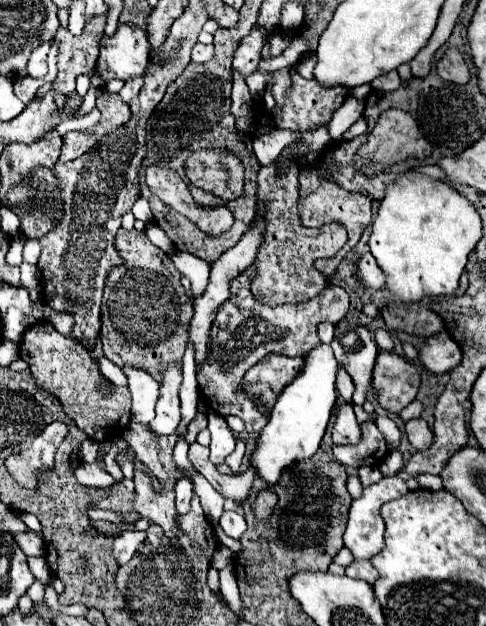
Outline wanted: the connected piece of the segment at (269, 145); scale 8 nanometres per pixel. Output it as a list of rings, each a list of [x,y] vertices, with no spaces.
[[[272,130],[270,134],[258,134],[254,138],[254,152],[260,164],[272,164],[272,160],[276,160],[284,146],[296,142],[298,134],[294,130]]]

